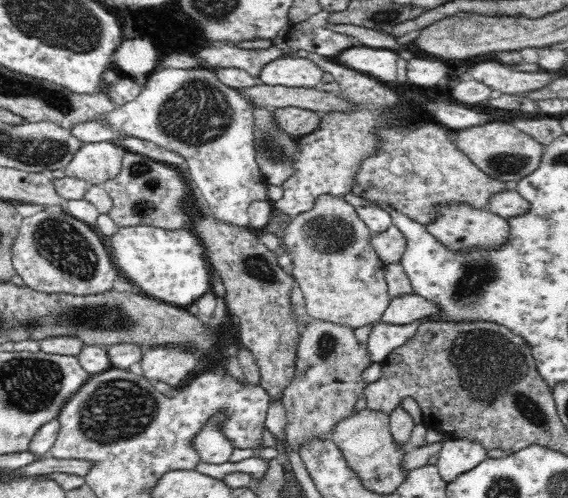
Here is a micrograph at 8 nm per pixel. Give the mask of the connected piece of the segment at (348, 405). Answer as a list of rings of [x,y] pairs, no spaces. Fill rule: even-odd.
[[[318,319],[302,324],[296,356],[295,375],[290,386],[283,392],[282,403],[286,415],[286,445],[298,451],[302,441],[312,437],[330,436],[330,430],[333,430],[338,421],[353,414],[354,404],[362,396],[364,390],[361,372],[373,363],[367,348],[356,341],[352,328]]]

